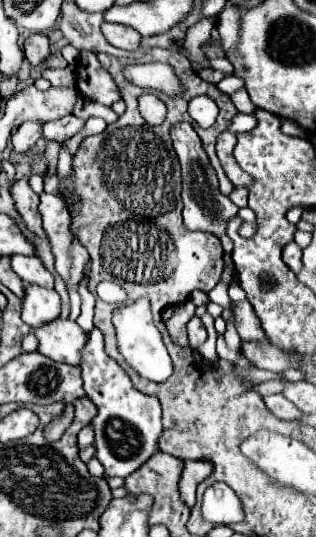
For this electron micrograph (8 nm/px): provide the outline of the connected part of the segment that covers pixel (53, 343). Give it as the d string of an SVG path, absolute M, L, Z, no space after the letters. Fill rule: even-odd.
M55 319L55 323L49 323L45 327L39 327L35 331L37 339L39 339L39 353L47 355L49 359L53 361L59 361L59 363L67 363L67 365L81 365L81 349L85 347L87 343L87 333L75 323L75 321L69 321L69 319Z

